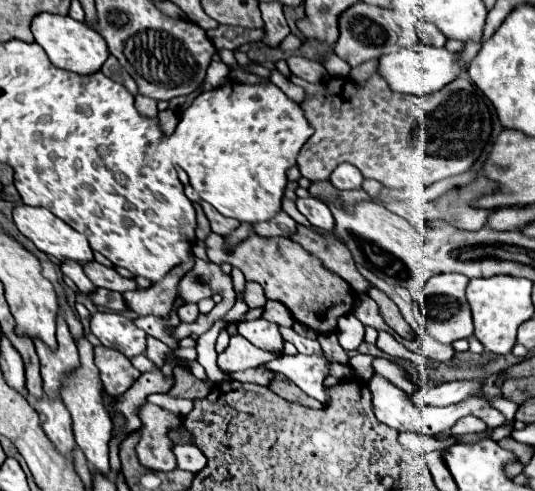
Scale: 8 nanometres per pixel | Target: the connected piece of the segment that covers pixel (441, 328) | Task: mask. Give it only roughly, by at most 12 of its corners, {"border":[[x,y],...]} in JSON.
{"border":[[437,275],[413,309],[429,337],[473,335],[469,277]]}

